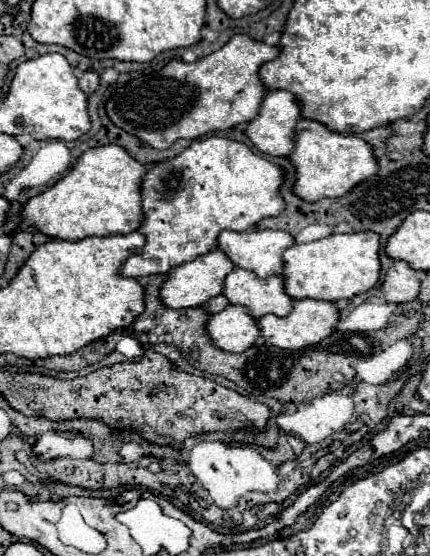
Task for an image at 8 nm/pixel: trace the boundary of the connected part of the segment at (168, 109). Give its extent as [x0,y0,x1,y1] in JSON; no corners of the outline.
[107,34,279,150]

